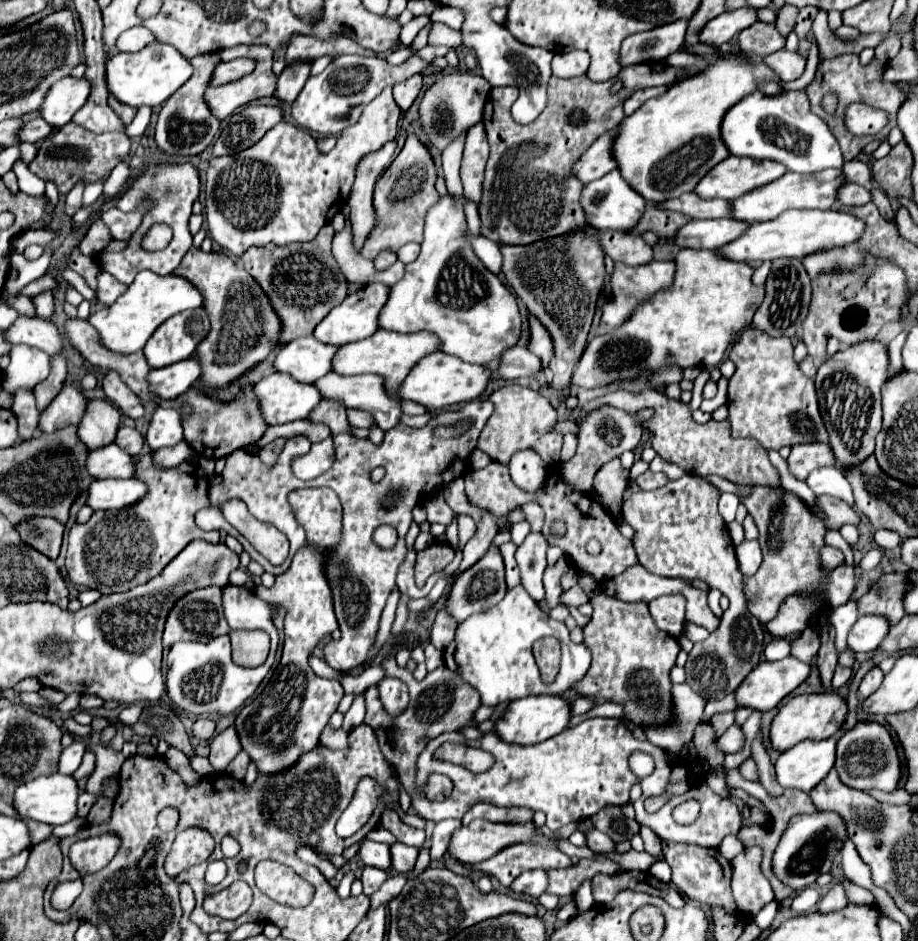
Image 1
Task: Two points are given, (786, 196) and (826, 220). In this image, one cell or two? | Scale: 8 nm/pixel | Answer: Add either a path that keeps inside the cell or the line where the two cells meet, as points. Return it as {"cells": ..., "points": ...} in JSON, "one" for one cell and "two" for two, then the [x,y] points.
{"cells":"two","points":[[749,226],[755,224],[755,222],[776,219],[776,217],[780,216],[780,213],[790,209],[828,210],[835,208]]}

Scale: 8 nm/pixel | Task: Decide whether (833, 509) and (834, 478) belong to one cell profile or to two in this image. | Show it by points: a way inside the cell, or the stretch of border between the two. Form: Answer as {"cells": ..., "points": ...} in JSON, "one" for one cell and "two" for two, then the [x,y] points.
{"cells":"two","points":[[817,496],[829,495],[832,497],[837,497],[838,499],[841,499],[842,501],[848,503],[848,505],[854,507]]}

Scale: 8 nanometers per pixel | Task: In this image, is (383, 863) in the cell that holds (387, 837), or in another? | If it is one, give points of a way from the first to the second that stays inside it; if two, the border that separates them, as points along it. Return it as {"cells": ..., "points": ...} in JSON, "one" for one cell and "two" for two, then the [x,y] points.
{"cells":"two","points":[[365,838],[368,838],[369,840],[375,842],[385,843],[390,846]]}

